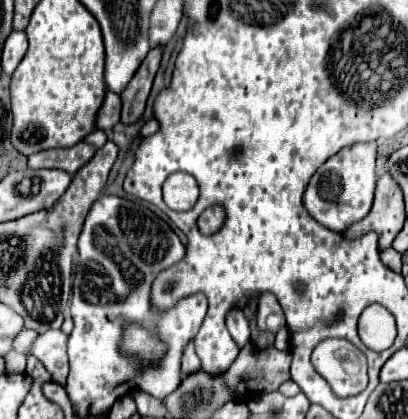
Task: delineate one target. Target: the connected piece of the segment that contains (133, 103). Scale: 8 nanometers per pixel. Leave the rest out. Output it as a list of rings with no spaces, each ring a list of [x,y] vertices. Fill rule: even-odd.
[[[164,46],[152,48],[148,52],[148,56],[144,58],[142,66],[138,68],[138,72],[134,74],[128,88],[122,92],[122,122],[134,124],[144,114],[146,102],[148,102],[148,96],[150,96],[150,90],[152,90],[154,76],[160,68],[162,52],[164,52]]]

